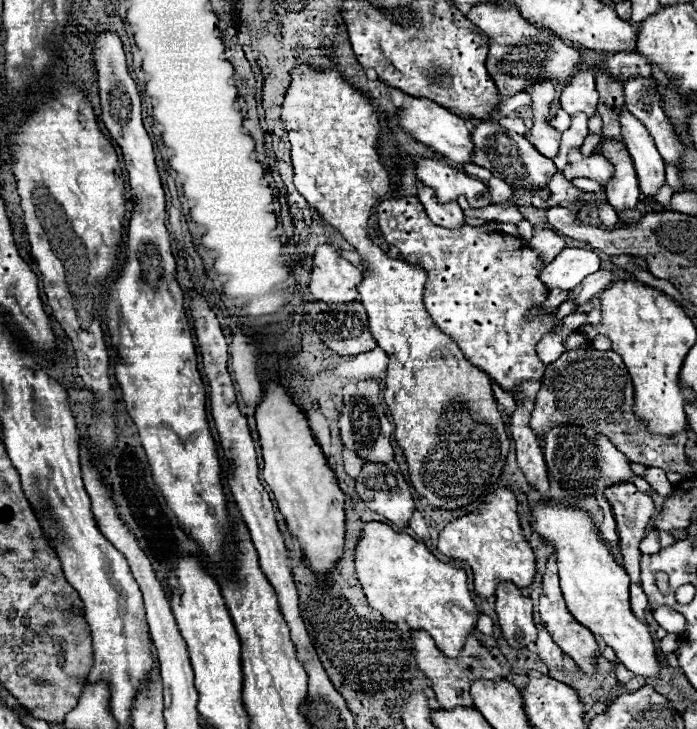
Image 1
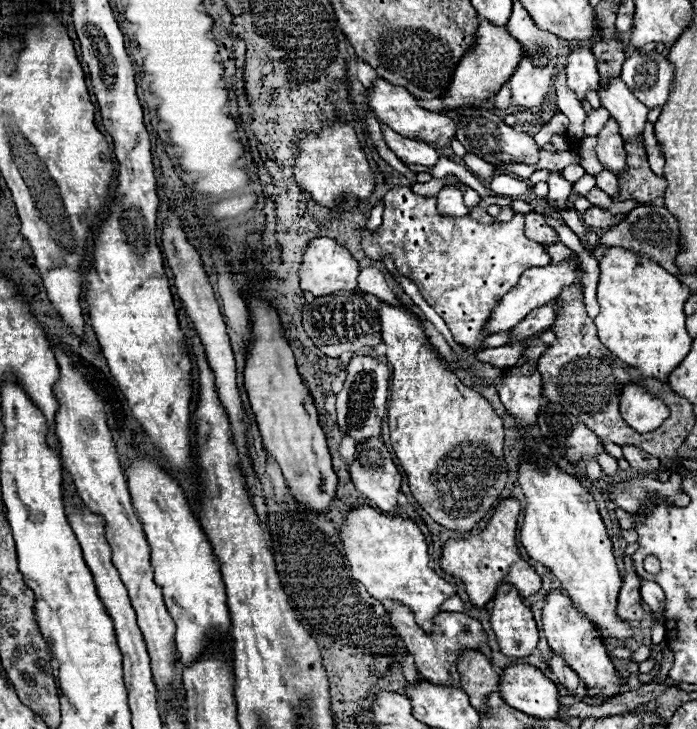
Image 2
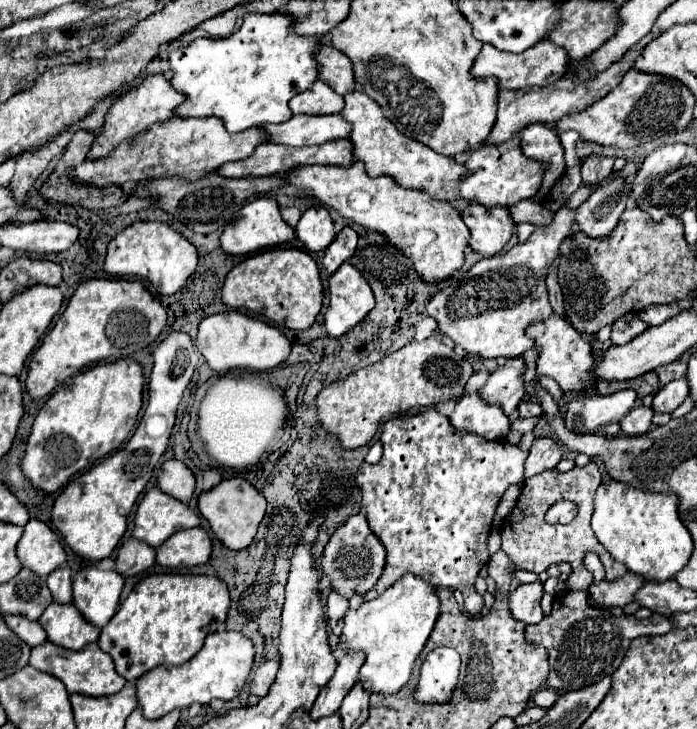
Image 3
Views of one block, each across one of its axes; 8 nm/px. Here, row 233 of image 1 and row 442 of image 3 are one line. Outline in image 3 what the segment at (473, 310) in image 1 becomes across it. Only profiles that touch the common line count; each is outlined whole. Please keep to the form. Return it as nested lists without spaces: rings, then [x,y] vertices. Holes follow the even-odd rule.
[[[424,410],[414,416],[396,416],[384,422],[380,442],[384,446],[382,460],[374,466],[362,464],[356,476],[356,484],[362,488],[362,510],[368,512],[368,524],[388,552],[384,574],[374,590],[364,596],[364,602],[378,598],[386,588],[410,572],[432,586],[458,588],[464,596],[464,608],[468,608],[470,614],[480,614],[484,600],[474,590],[474,580],[488,562],[486,542],[494,512],[502,494],[512,484],[524,482],[524,460],[528,454],[518,450],[518,446],[488,442],[476,434],[454,436],[450,420],[436,410]]]

